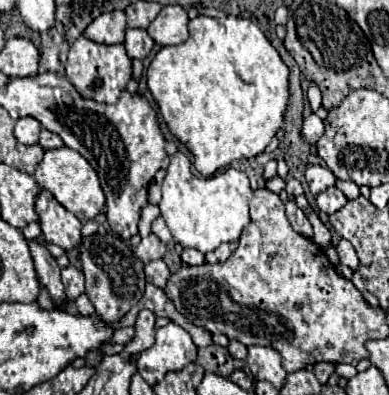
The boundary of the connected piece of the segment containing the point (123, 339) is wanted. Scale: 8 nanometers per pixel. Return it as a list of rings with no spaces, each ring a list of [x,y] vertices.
[[[126,326],[126,328],[116,328],[112,338],[108,340],[108,344],[126,344],[130,342],[130,338],[134,336],[134,328],[132,326]]]

